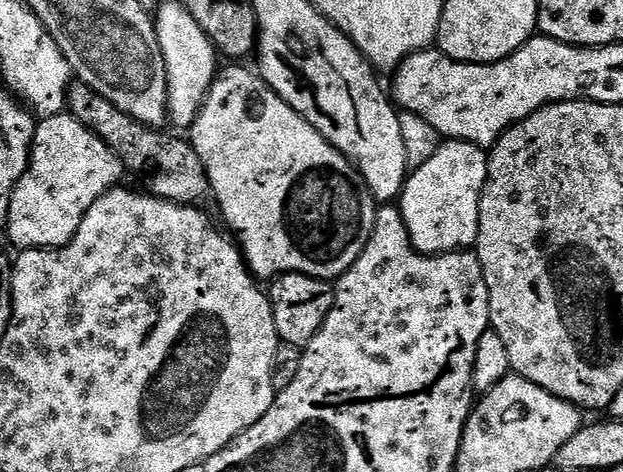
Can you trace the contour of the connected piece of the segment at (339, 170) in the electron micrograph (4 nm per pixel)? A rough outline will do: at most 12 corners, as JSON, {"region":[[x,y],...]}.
{"region":[[219,69],[188,140],[251,274],[341,278],[362,173],[262,77]]}

